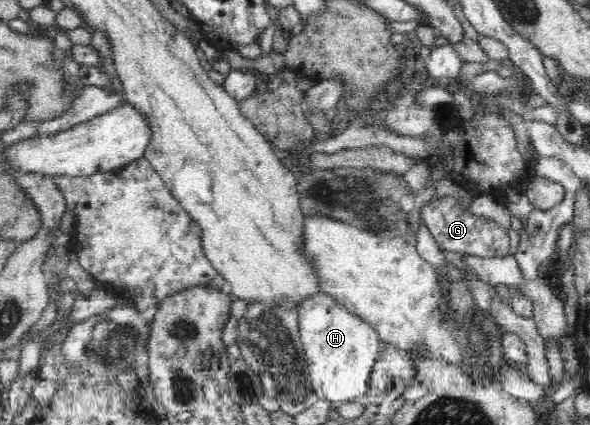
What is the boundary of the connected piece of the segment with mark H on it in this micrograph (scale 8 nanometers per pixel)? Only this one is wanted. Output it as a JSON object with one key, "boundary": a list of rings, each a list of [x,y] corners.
{"boundary":[[[325,292],[303,301],[297,313],[312,392],[318,399],[339,404],[363,399],[368,377],[383,347],[375,330]]]}

